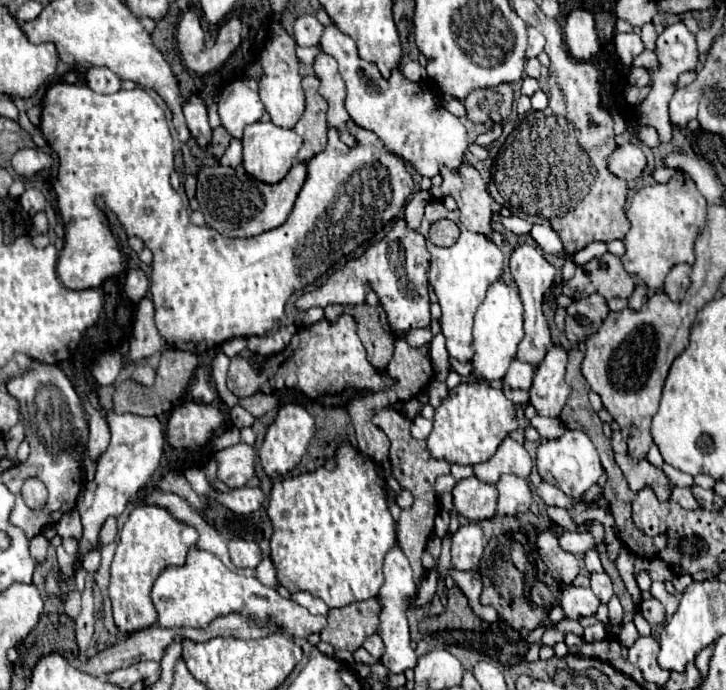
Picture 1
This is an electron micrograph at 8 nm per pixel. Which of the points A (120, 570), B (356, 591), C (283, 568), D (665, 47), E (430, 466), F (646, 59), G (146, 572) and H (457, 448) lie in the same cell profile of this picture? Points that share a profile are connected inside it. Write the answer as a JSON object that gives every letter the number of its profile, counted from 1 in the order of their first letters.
{"A":1,"B":2,"C":2,"D":3,"E":4,"F":5,"G":1,"H":6}

